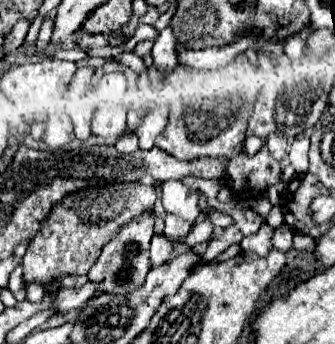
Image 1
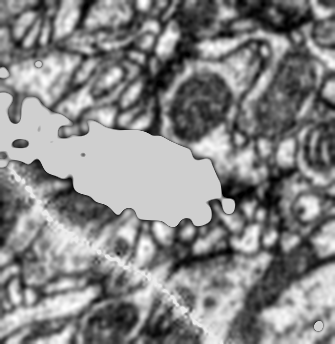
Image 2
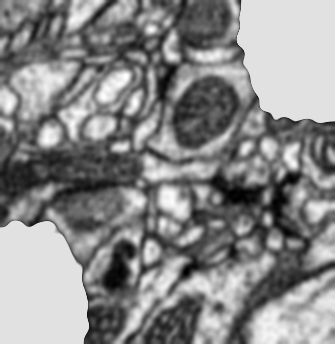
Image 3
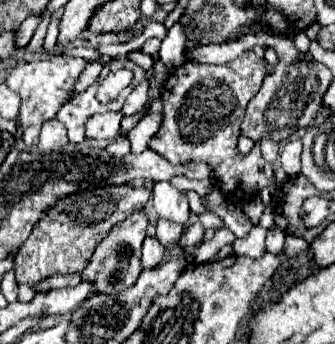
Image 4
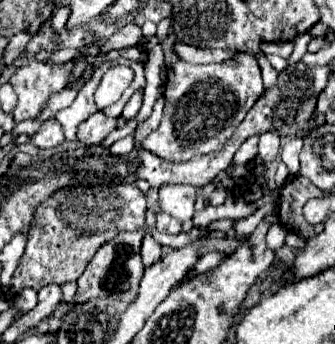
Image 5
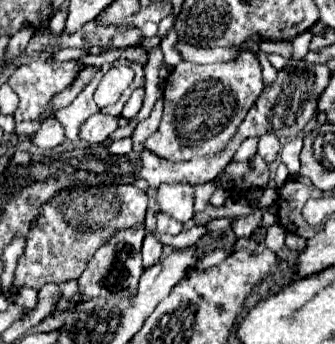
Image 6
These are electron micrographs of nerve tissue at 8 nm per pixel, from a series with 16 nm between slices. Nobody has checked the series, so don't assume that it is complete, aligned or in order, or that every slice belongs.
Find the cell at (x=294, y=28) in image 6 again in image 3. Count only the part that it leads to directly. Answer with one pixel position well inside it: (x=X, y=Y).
(x=211, y=18)

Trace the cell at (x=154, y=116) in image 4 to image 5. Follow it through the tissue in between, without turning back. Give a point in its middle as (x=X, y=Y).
(x=145, y=129)

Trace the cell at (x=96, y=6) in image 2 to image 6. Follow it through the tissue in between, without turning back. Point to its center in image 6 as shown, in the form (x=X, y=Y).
(x=120, y=12)

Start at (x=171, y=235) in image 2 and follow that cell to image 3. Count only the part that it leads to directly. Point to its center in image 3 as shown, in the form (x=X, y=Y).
(x=167, y=229)

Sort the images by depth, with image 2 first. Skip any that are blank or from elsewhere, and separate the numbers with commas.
2, 4, 1, 3, 6, 5

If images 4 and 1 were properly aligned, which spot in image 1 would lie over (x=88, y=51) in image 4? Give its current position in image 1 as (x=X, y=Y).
(x=80, y=53)

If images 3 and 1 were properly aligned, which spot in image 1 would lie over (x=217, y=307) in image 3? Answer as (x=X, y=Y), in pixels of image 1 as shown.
(x=225, y=305)

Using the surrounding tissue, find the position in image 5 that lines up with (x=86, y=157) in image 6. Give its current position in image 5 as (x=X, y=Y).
(x=86, y=157)

